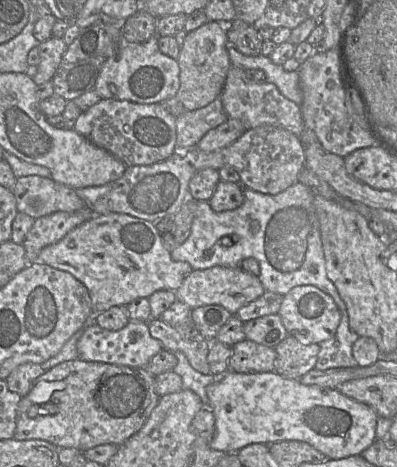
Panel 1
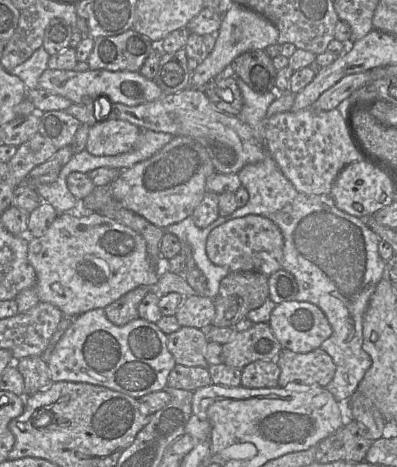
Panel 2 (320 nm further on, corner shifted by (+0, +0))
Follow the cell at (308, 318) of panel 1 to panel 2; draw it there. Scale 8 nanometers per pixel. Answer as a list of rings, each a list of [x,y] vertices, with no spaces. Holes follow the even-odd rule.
[[[304,301],[277,304],[269,325],[282,348],[296,353],[319,348],[333,333],[324,312],[317,305]]]

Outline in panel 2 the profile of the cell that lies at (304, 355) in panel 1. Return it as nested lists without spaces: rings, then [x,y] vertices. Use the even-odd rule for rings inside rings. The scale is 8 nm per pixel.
[[[320,347],[307,353],[282,348],[276,362],[281,369],[278,386],[283,388],[326,387],[336,371],[331,356]]]

